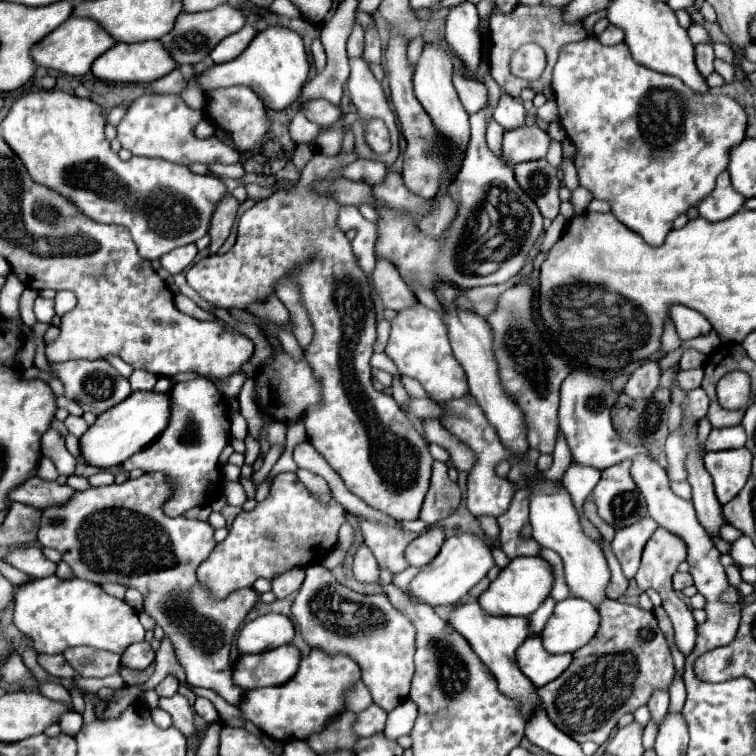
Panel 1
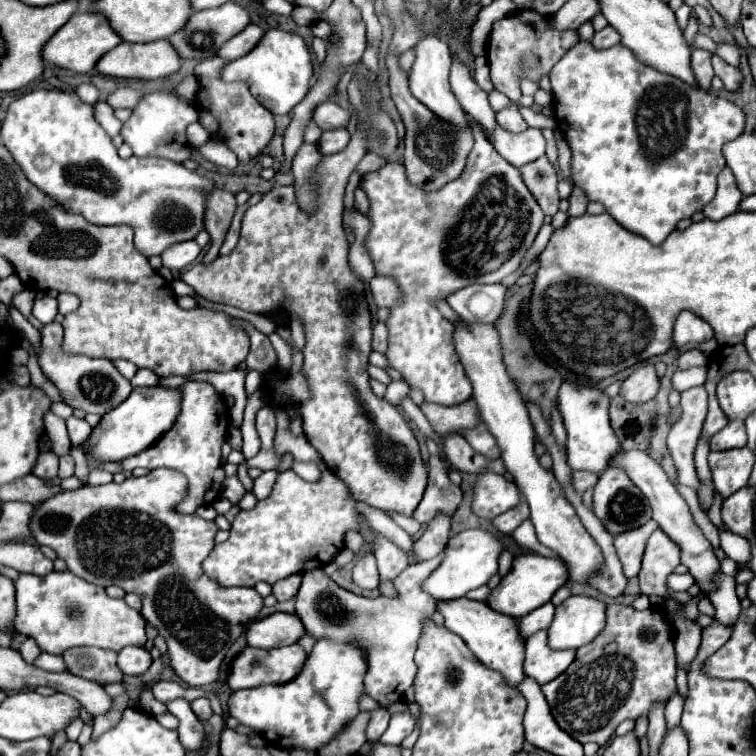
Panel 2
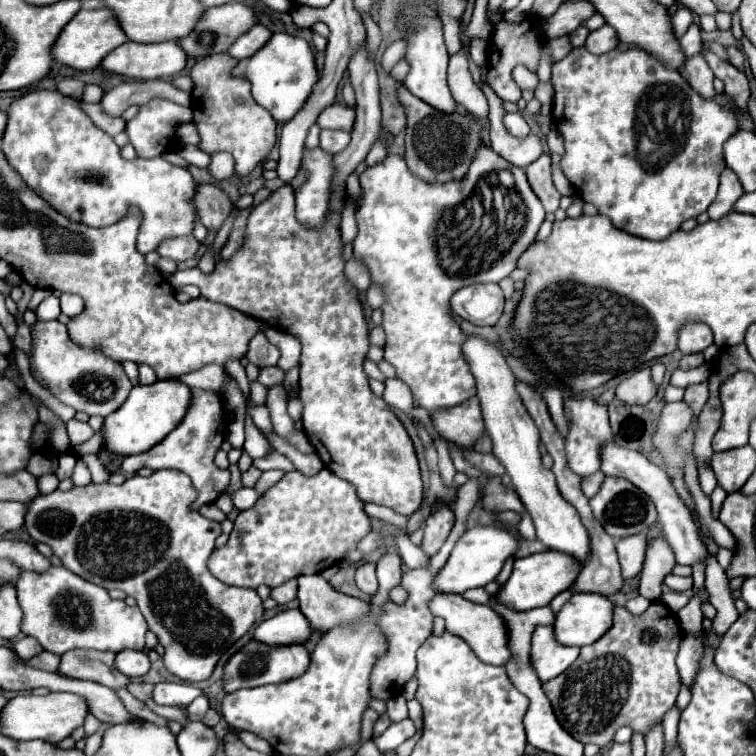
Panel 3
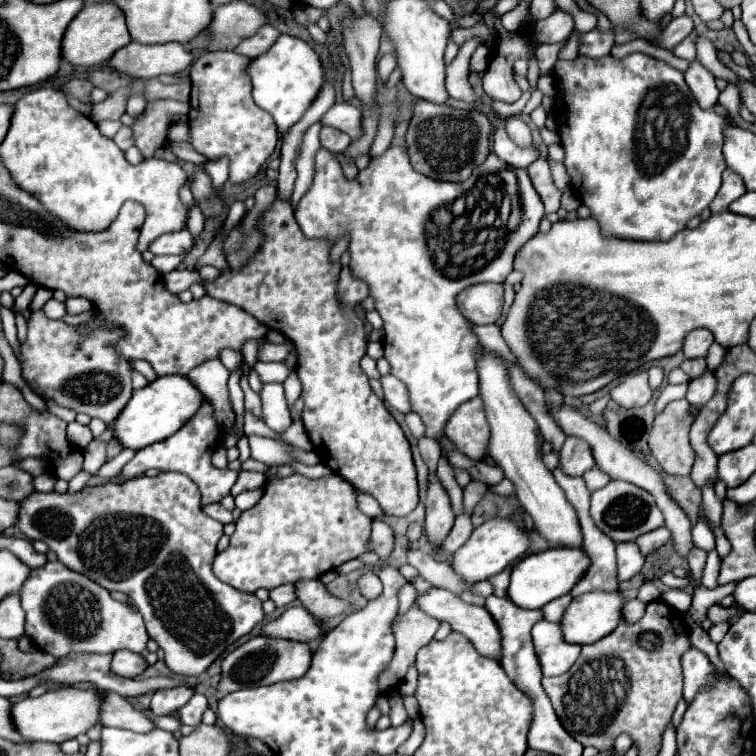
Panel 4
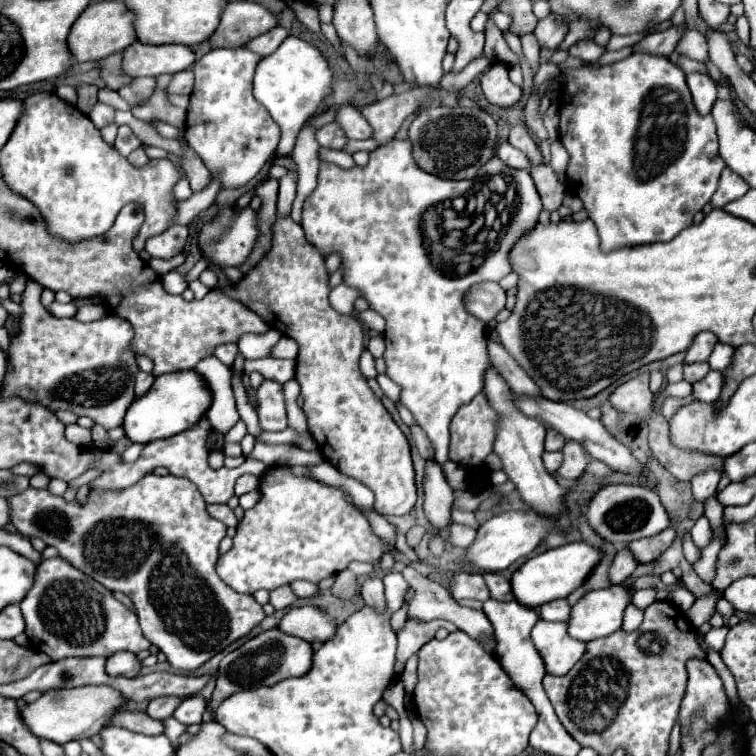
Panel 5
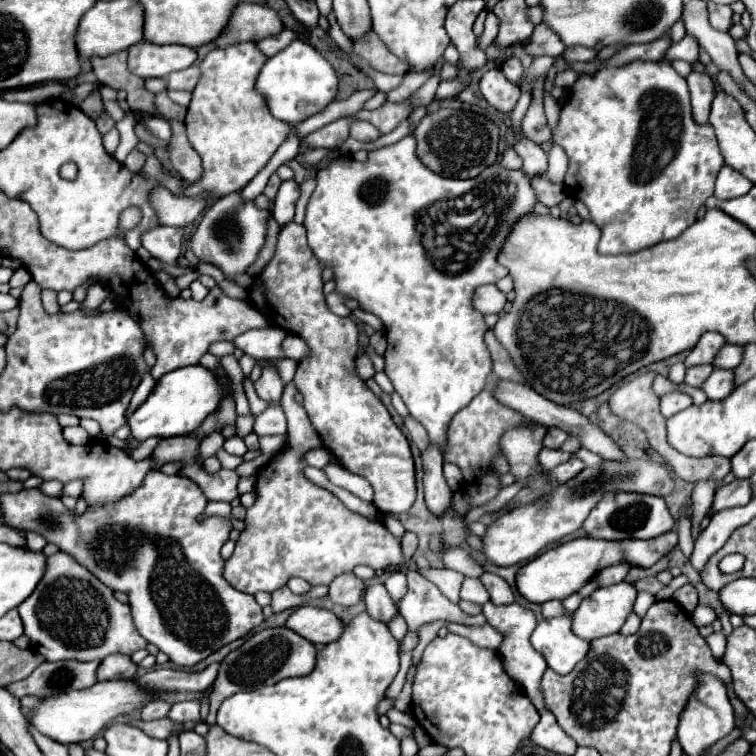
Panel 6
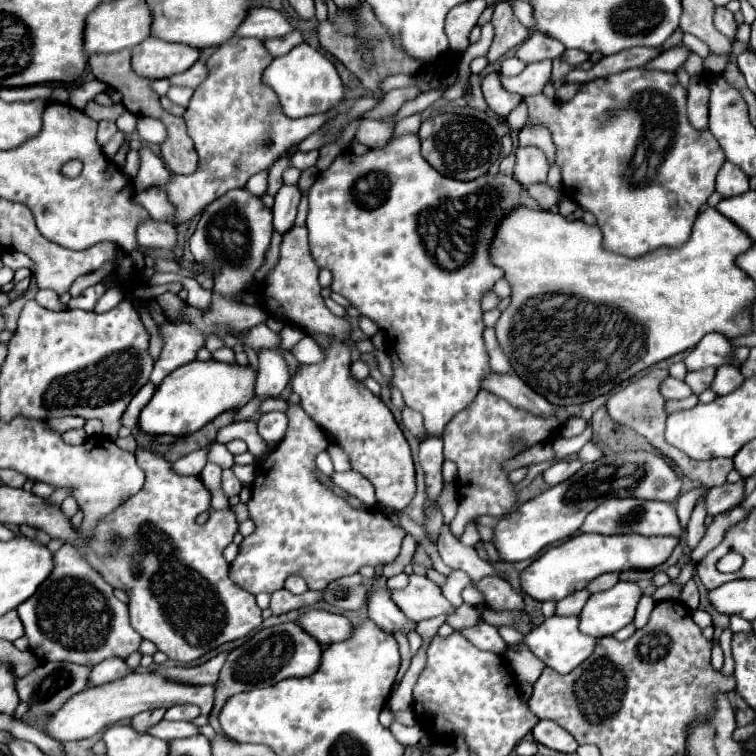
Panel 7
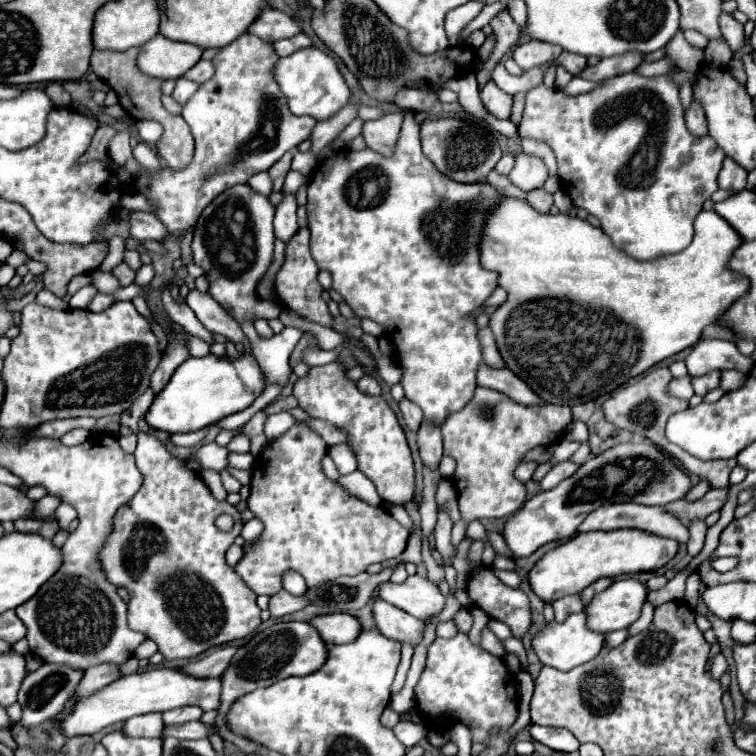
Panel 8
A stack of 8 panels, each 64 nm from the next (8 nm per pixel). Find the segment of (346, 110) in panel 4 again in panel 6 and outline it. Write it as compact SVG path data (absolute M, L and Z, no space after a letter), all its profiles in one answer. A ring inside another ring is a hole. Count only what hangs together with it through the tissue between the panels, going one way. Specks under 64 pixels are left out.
M356 120L350 126L350 136L360 140L360 142L374 142L374 140L378 140L382 136L382 132L376 126L372 126L370 122L366 122L366 120Z

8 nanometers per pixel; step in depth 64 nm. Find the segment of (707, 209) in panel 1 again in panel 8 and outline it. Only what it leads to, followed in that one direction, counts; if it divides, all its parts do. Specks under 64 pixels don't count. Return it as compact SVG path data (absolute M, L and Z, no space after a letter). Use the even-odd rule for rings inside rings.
M724 158L722 170L718 174L718 186L724 190L744 190L746 188L746 170L740 168L740 164L736 164L732 158Z

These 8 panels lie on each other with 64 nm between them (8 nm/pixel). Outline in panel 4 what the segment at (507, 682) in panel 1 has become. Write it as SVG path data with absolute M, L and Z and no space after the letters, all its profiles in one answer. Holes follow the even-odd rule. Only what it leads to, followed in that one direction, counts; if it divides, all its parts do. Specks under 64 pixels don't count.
M430 588L430 592L416 598L416 604L424 614L428 614L432 618L438 618L438 620L444 620L452 626L454 632L464 634L482 656L488 656L492 660L500 660L500 632L498 632L498 626L496 626L494 618L488 614L486 608L466 604L458 596L454 596L452 592L448 592L444 588Z

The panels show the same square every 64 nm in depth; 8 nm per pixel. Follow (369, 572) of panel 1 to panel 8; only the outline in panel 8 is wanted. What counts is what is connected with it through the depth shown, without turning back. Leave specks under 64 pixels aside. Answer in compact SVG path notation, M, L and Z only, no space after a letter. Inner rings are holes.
M378 600L374 604L374 620L378 624L378 630L396 642L410 644L416 648L424 638L424 622L416 620L414 616L408 616L404 610L394 608L392 604Z

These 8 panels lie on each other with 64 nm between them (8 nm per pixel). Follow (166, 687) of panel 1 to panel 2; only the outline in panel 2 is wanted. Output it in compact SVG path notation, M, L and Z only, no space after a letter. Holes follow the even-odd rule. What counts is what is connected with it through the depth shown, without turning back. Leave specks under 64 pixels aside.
M156 682L156 684L152 686L152 694L156 696L156 700L160 700L160 702L164 702L164 704L166 704L166 702L172 702L172 700L176 700L176 698L184 698L186 702L192 702L192 700L202 698L202 696L210 698L208 692L190 692L188 688L180 686L178 682Z

